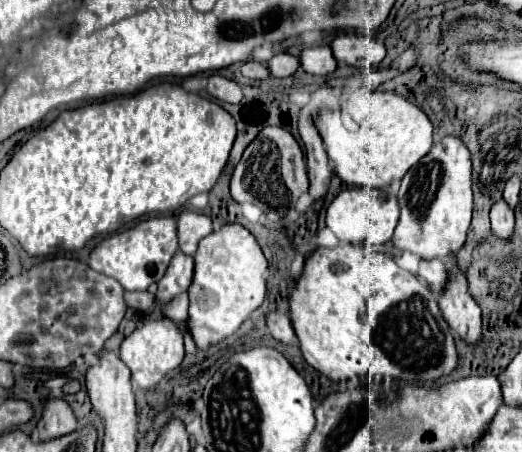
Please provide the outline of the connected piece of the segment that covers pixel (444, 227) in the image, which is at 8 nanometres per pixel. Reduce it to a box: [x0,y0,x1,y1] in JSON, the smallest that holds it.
[393,137,471,261]

